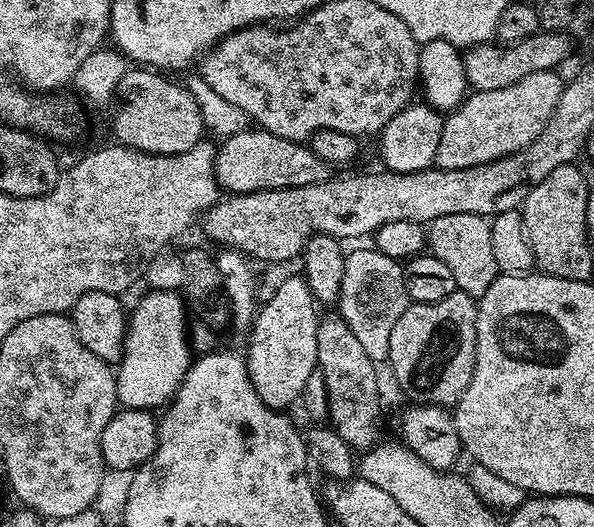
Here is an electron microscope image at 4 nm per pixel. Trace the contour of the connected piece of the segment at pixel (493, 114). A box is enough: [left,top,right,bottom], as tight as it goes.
[435,70,565,169]

